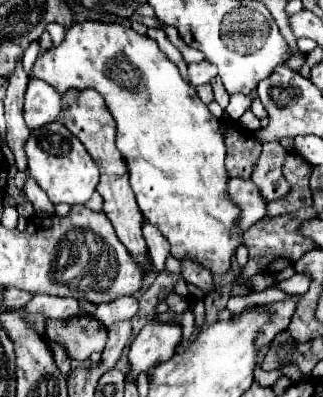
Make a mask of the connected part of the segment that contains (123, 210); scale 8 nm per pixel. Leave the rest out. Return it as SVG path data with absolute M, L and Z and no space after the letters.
M83 90L79 94L77 104L69 106L63 110L61 114L63 124L83 142L83 146L87 148L87 152L91 154L91 158L97 162L101 178L97 184L97 192L103 196L105 204L103 204L103 212L107 214L107 218L111 220L117 238L129 248L129 252L137 258L137 262L141 266L145 266L145 270L149 272L153 266L147 258L147 246L145 240L141 236L141 210L135 202L135 194L129 186L129 174L127 174L127 166L123 162L123 156L119 154L119 150L115 148L115 120L109 112L109 108L105 106L105 100L95 92L95 90Z

